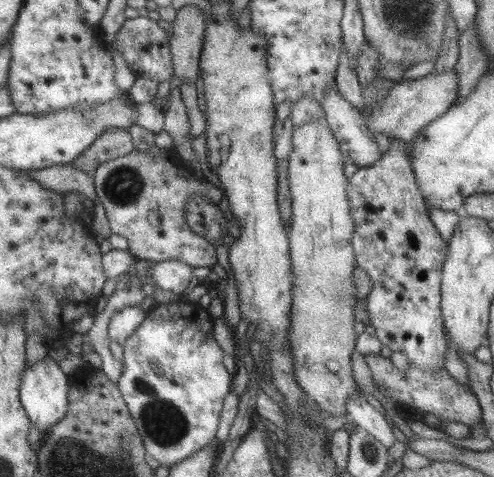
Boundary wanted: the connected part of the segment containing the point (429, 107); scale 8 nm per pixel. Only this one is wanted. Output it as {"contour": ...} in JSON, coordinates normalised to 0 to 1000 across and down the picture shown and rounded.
{"contour":[[[921,143],[891,155],[874,149],[846,166],[810,168],[785,191],[777,214],[755,224],[751,239],[739,247],[739,258],[753,281],[771,277],[787,289],[834,298],[868,256],[891,247],[891,241],[921,216],[923,201],[927,201],[927,176],[921,166]]]}

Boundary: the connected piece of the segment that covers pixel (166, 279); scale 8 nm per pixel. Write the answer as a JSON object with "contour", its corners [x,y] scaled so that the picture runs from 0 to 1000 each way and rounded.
{"contour":[[[330,545],[304,562],[304,574],[312,595],[368,621],[377,597],[393,579],[389,566],[391,558],[366,545]]]}

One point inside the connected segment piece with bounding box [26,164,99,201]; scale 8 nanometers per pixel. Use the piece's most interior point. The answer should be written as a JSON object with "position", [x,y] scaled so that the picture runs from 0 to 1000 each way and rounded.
{"position":[128,373]}

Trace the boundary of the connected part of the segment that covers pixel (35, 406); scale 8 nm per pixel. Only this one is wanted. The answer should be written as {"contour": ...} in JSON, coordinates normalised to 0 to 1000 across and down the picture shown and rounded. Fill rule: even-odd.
{"contour":[[[93,744],[69,765],[55,763],[51,767],[38,836],[63,889],[79,897],[87,914],[99,908],[103,897],[134,872],[140,845],[142,790],[121,774],[121,765],[99,744]]]}

